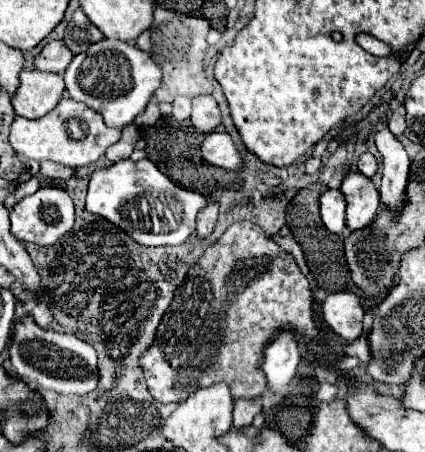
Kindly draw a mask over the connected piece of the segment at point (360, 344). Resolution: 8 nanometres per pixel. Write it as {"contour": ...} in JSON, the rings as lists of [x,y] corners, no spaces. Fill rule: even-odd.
{"contour":[[[358,337],[356,341],[350,343],[352,345],[352,355],[360,359],[360,363],[364,365],[364,369],[368,367],[368,363],[372,361],[372,355],[370,355],[370,345],[368,345],[368,339],[366,337]]]}

